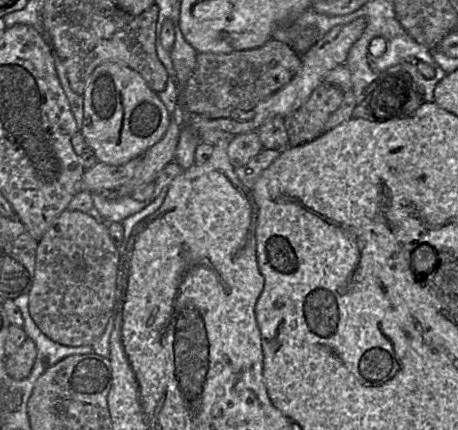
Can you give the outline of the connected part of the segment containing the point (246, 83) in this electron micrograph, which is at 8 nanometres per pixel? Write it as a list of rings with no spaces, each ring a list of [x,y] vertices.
[[[275,39],[258,48],[230,54],[200,53],[193,73],[178,89],[179,110],[185,115],[199,115],[250,107],[287,85],[301,66],[301,55]]]

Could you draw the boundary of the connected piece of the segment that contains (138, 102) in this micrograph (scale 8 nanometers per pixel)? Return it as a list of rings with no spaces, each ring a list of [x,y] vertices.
[[[105,62],[92,72],[83,97],[83,122],[79,133],[94,151],[98,161],[122,165],[141,157],[165,135],[171,114],[158,93],[149,88],[142,76],[119,63]]]

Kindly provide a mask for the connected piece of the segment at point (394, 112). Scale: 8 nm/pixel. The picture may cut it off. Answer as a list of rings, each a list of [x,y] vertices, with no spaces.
[[[403,73],[378,75],[378,85],[355,106],[352,118],[379,121],[412,115],[424,101],[412,88],[409,75]]]

